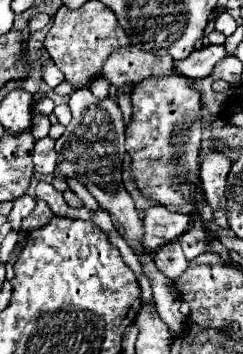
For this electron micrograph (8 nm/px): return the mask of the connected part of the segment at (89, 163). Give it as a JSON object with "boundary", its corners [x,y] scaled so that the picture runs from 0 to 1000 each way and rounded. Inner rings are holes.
{"boundary":[[[321,251],[296,263],[288,285],[296,342],[272,359],[263,381],[230,398],[230,432],[239,432],[239,477],[255,500],[305,500],[329,517],[362,528],[362,540],[387,551],[387,562],[412,573],[420,590],[436,590],[461,613],[469,641],[486,658],[519,675],[519,686],[551,703],[551,715],[576,726],[601,715],[584,675],[593,675],[593,641],[568,613],[568,596],[551,585],[543,556],[502,523],[502,455],[510,455],[510,336],[494,302],[453,280],[403,280],[379,268],[370,251]]]}

